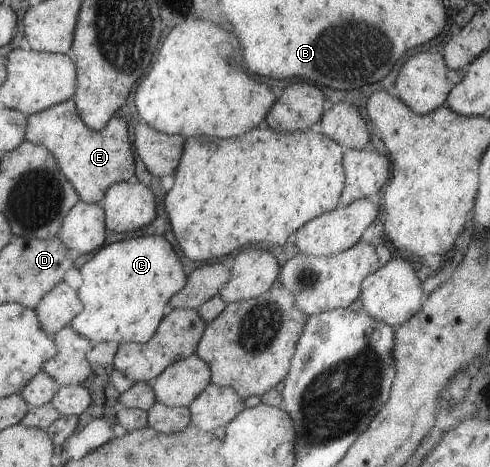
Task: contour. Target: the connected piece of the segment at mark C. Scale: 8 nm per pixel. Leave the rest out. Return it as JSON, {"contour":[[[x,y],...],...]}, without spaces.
{"contour":[[[159,235],[124,239],[104,245],[83,263],[79,269],[81,285],[77,290],[83,308],[70,323],[70,327],[82,337],[96,342],[140,342],[152,337],[164,315],[164,305],[186,283],[187,276],[182,270],[176,252]]]}

